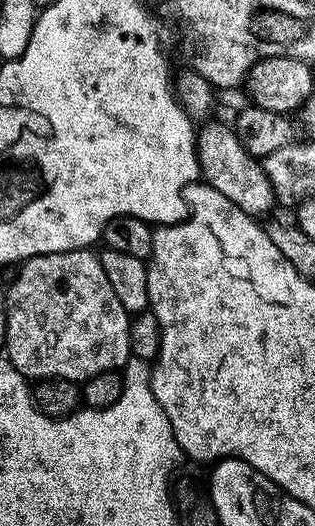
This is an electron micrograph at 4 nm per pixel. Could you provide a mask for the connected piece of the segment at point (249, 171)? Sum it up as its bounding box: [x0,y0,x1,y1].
[196,121,276,216]

